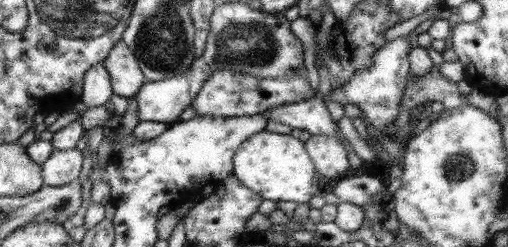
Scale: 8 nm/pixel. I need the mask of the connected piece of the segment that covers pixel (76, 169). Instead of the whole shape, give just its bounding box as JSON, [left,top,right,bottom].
[40,148,83,186]

